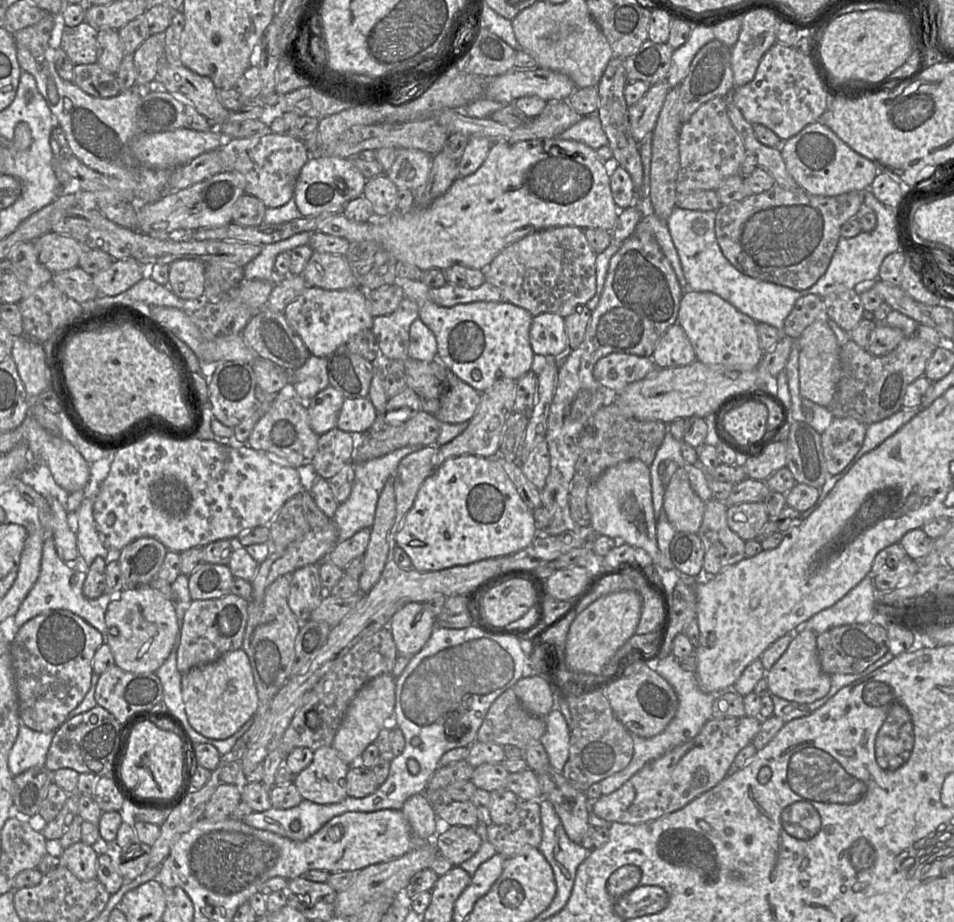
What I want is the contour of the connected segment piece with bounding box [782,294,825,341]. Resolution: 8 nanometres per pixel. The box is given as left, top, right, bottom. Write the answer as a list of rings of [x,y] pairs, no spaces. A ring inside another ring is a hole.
[[[808,294],[799,298],[784,321],[782,335],[797,341],[807,326],[825,317],[823,298]]]

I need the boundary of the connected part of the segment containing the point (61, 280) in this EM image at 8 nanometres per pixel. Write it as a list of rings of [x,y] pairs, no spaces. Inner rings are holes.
[[[79,267],[54,273],[52,281],[60,291],[80,304],[90,304],[99,296],[93,276]]]

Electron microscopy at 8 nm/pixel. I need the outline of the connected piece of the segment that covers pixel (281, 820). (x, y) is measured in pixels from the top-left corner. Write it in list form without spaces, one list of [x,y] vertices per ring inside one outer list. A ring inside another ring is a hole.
[[[473,625],[464,629],[435,626],[428,642],[410,658],[396,678],[394,725],[402,730],[405,747],[400,755],[391,758],[385,782],[363,798],[348,796],[332,804],[303,799],[289,809],[271,807],[262,812],[253,811],[243,822],[291,840],[304,841],[329,820],[345,812],[401,810],[409,797],[424,793],[444,753],[453,748],[469,747],[477,741],[477,732],[491,704],[527,673],[526,657],[527,643],[519,638],[491,635]],[[415,736],[421,739],[419,746],[411,744]],[[409,759],[417,760],[420,765],[420,771],[415,775],[408,770]]]

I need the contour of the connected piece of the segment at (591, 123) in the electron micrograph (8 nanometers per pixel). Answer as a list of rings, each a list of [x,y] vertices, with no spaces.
[[[598,113],[583,116],[580,121],[563,131],[558,137],[581,142],[595,150],[608,144]]]

